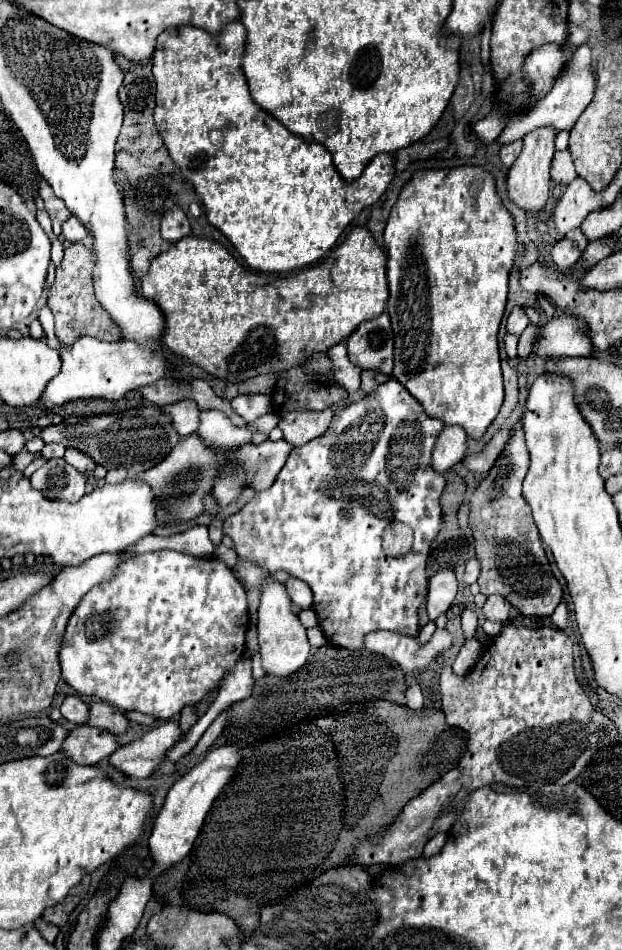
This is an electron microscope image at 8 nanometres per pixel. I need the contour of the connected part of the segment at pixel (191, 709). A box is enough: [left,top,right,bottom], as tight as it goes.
[179,704,199,732]

